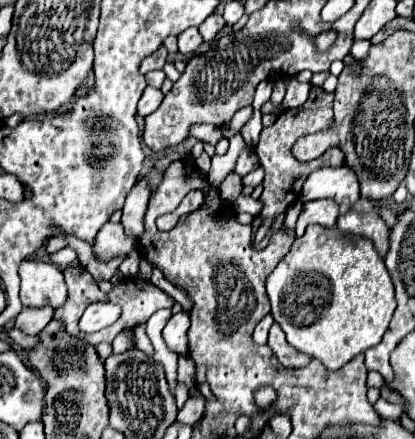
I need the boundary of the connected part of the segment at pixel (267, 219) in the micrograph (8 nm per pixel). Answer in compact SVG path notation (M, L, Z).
M312 86L310 90L310 96L308 100L300 106L300 108L294 108L294 110L284 110L278 120L268 126L268 128L262 128L260 132L260 140L258 144L254 146L254 152L258 154L258 160L260 160L260 166L264 168L266 176L264 176L264 190L260 194L260 202L262 202L262 212L260 212L260 228L254 236L254 242L262 242L262 238L266 236L266 232L272 228L274 220L288 210L288 206L298 200L300 196L300 188L302 188L302 182L304 178L316 170L316 168L322 168L322 166L328 166L328 164L344 164L344 154L340 148L330 148L326 150L326 154L314 158L312 162L298 162L292 154L292 146L294 142L300 138L300 136L306 136L306 134L316 134L318 130L328 130L330 126L334 126L334 114L332 114L332 100L334 100L334 94L326 92L322 86Z

